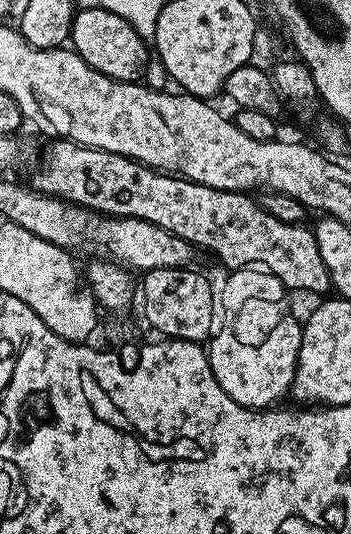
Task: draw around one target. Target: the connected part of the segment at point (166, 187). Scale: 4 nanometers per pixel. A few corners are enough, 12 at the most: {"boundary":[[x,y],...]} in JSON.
{"boundary":[[55,138],[34,191],[147,220],[227,270],[332,291],[314,231],[247,192]]}

